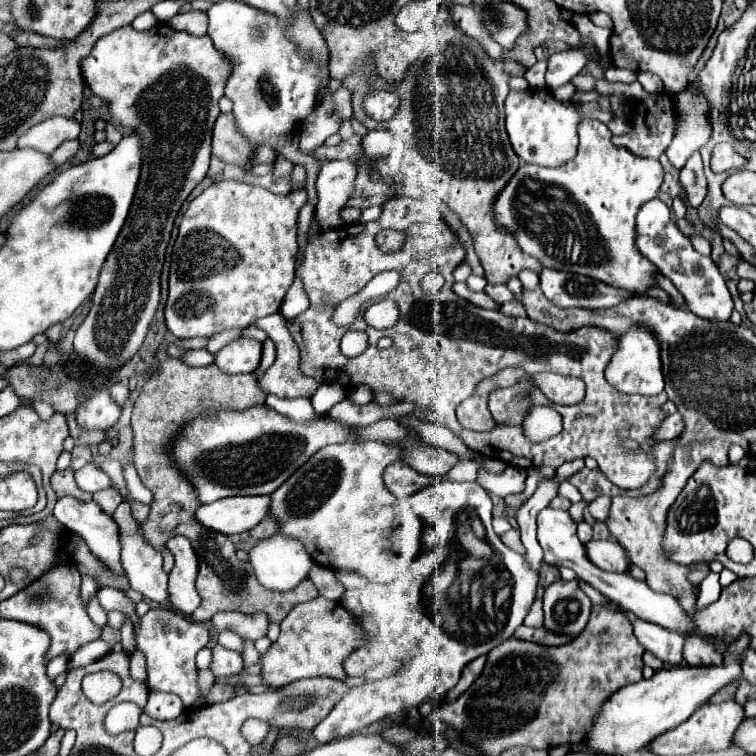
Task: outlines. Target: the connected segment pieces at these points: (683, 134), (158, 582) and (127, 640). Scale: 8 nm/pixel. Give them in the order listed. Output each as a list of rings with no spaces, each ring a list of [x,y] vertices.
[[[690,85],[686,91],[676,95],[678,103],[678,127],[672,143],[666,149],[670,163],[676,169],[682,169],[688,157],[710,139],[712,125],[710,125],[710,103],[706,97]]]
[[[122,501],[120,507],[114,511],[114,519],[120,527],[120,545],[122,545],[122,567],[128,575],[128,581],[130,581],[130,587],[138,593],[142,593],[146,599],[150,601],[156,601],[164,607],[170,607],[174,611],[174,607],[168,603],[168,593],[166,593],[166,587],[168,587],[168,575],[162,571],[162,553],[156,551],[150,543],[144,541],[144,537],[140,535],[140,525],[132,519],[130,515],[130,503]]]
[[[126,617],[126,623],[124,623],[124,627],[120,629],[120,635],[122,635],[122,651],[128,655],[128,657],[132,657],[132,653],[136,651],[136,641],[134,641],[134,631],[132,631],[132,621]]]

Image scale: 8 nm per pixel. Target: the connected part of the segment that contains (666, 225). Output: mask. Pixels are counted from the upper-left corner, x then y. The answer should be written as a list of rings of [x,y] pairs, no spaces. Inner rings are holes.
[[[652,199],[640,207],[636,227],[636,245],[640,253],[648,257],[660,269],[660,273],[676,285],[676,289],[684,295],[688,309],[710,321],[728,321],[734,305],[722,275],[710,257],[704,257],[698,251],[694,251],[690,239],[678,229],[676,219],[672,217],[672,209],[660,199]]]

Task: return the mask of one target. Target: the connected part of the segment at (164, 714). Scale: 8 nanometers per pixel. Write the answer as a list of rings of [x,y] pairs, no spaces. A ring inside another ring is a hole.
[[[150,691],[148,703],[146,703],[144,711],[146,711],[152,719],[170,721],[170,719],[176,719],[176,717],[184,711],[184,703],[182,703],[182,701],[178,699],[178,695],[174,695],[174,693]]]

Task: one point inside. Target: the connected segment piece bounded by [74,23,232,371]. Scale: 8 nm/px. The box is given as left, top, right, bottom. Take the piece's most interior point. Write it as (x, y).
(165, 84)

